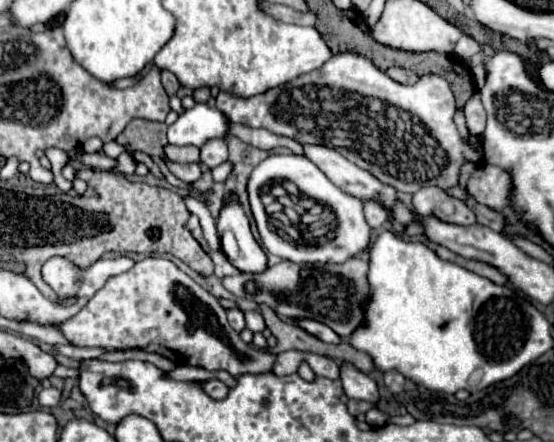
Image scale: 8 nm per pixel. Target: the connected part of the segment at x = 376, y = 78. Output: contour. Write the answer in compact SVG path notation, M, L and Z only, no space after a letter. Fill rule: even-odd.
M353 52L333 54L333 58L325 66L309 74L301 74L293 82L281 84L253 98L237 98L229 92L219 92L217 108L227 114L231 122L239 122L249 128L267 128L301 144L321 144L335 148L339 154L343 154L347 160L361 166L363 170L371 172L383 184L407 194L415 194L423 186L437 186L443 190L453 188L459 184L461 166L465 162L483 162L483 136L471 134L469 140L461 138L453 122L453 92L441 76L421 76L413 86L405 86L391 80L373 62L369 62L369 58Z

